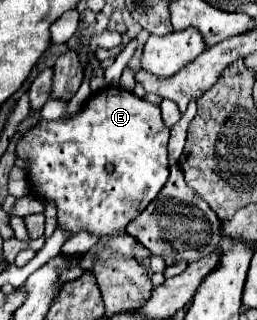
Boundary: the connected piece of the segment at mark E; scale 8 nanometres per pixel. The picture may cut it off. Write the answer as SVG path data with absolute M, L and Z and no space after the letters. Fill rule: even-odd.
M106 87L100 93L90 95L86 105L82 105L72 119L48 121L26 133L16 151L18 157L28 159L28 181L34 195L56 201L58 223L64 229L72 235L84 229L104 237L122 231L136 219L168 181L168 137L170 129L164 125L158 105L138 99L134 93ZM106 165L112 165L114 173L108 173Z

